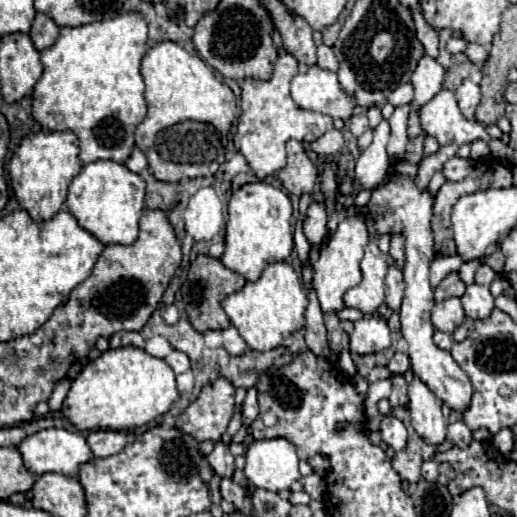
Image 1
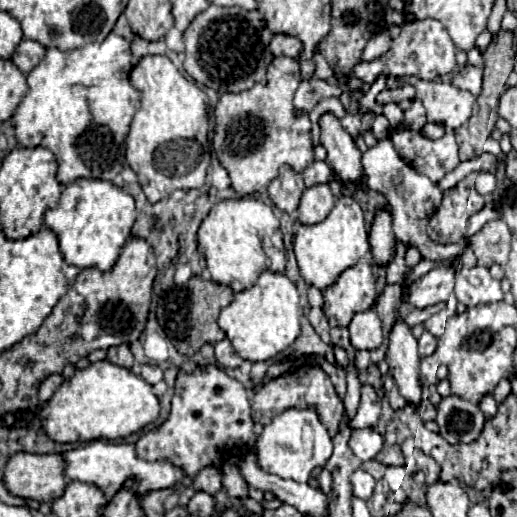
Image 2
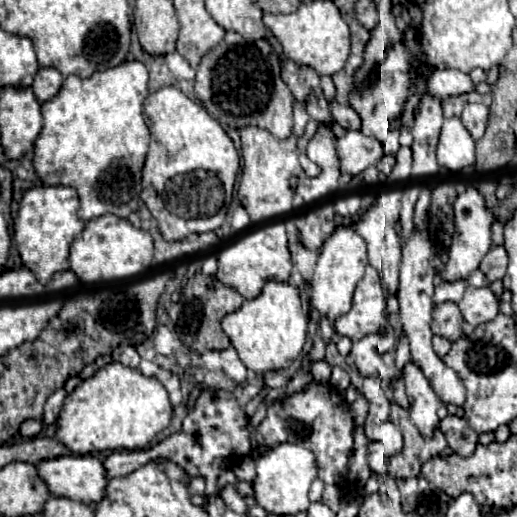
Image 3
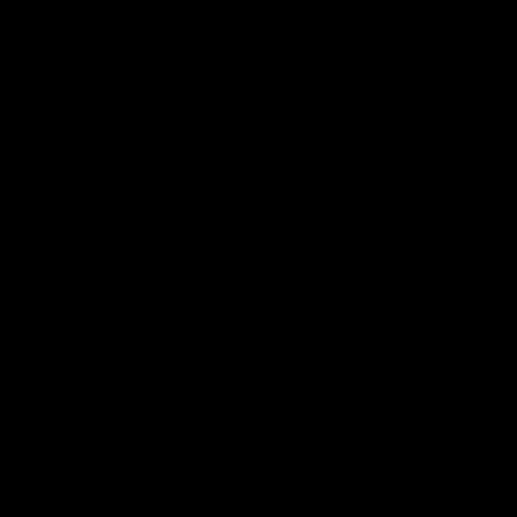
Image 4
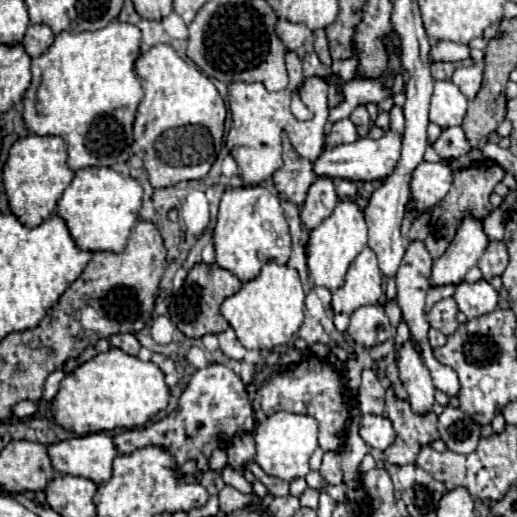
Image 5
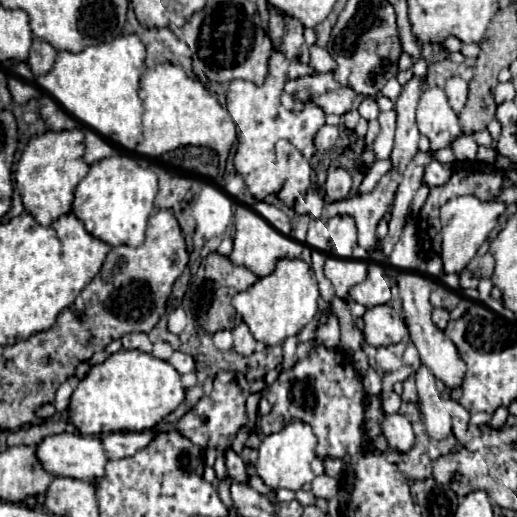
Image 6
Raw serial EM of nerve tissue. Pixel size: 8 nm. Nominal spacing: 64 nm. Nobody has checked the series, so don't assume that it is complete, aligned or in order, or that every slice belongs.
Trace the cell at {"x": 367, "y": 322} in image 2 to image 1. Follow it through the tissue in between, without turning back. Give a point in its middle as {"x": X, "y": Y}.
{"x": 372, "y": 335}

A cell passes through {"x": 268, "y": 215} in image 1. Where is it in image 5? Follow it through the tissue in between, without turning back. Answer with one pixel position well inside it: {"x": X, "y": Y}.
{"x": 250, "y": 229}

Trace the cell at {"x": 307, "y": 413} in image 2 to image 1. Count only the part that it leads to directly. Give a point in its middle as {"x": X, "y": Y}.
{"x": 271, "y": 465}

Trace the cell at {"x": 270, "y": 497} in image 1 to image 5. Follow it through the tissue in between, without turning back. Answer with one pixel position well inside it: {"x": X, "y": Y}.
{"x": 283, "y": 508}

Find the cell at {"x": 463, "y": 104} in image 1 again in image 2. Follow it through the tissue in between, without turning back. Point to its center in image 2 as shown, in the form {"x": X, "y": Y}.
{"x": 471, "y": 80}

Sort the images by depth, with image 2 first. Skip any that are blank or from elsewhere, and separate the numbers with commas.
2, 5, 3, 6, 1

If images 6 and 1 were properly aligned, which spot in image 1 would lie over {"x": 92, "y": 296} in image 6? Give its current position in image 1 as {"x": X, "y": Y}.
{"x": 83, "y": 294}

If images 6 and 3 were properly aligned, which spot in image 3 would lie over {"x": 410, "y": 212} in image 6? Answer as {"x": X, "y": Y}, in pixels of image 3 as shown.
{"x": 419, "y": 205}

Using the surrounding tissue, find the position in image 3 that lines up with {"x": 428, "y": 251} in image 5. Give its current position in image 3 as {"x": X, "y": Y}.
{"x": 428, "y": 251}

